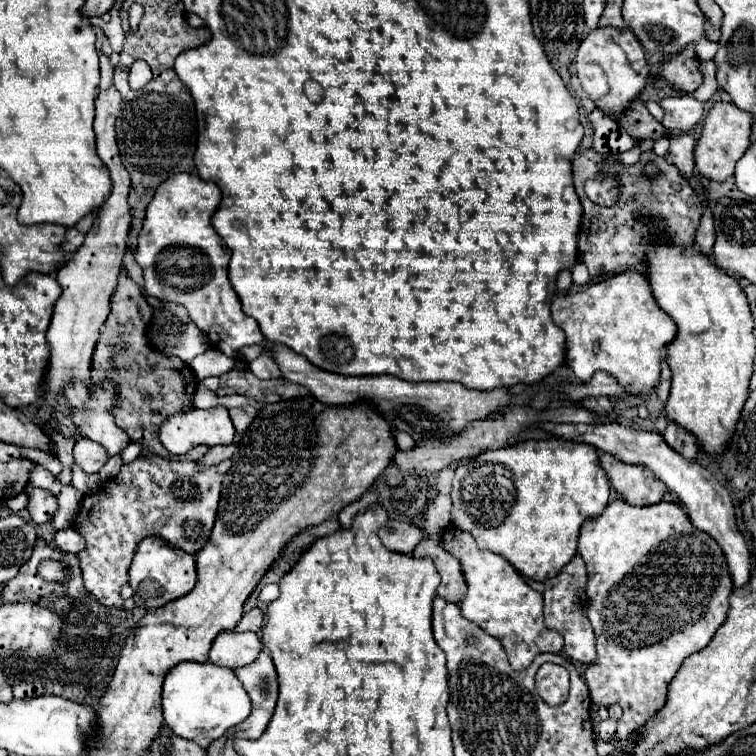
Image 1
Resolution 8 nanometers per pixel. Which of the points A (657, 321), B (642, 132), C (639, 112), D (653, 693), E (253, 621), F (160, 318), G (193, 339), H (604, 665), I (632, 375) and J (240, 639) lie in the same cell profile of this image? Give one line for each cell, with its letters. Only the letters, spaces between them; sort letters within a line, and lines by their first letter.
A I
B C
D H
E
F G
J

